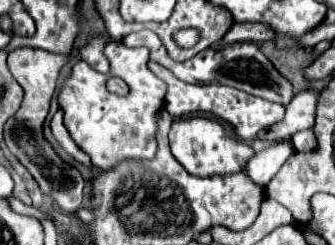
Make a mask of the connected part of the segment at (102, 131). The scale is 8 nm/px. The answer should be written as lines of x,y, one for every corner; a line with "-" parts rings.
109,42
105,46
105,56
111,62
111,76
127,80
127,74
138,74
138,80
127,80
129,94
117,96
107,90
109,76
93,70
87,62
75,64
71,74
65,78
65,84
59,92
59,108
65,118
63,124
69,130
75,144
89,154
97,170
113,170
123,160
147,160
157,152
157,114
165,106
167,84
157,78
149,68
149,52
145,48
127,48
121,42

